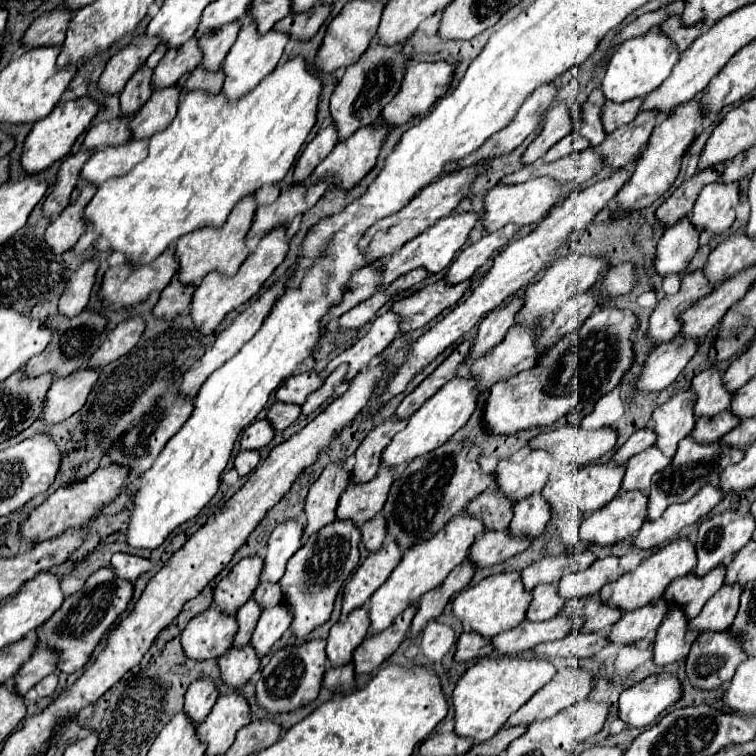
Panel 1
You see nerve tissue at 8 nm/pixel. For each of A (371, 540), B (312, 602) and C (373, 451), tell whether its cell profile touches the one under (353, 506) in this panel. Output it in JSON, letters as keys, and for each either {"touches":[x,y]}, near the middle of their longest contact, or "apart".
{"A":{"touches":[370,518]},"B":{"touches":[350,521]},"C":{"touches":[369,479]}}

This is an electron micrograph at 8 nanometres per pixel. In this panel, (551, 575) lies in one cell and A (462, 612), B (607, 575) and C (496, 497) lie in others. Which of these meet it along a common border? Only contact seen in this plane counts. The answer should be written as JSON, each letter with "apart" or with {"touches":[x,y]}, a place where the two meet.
{"A":{"touches":[523,583]},"B":{"touches":[576,571]},"C":"apart"}

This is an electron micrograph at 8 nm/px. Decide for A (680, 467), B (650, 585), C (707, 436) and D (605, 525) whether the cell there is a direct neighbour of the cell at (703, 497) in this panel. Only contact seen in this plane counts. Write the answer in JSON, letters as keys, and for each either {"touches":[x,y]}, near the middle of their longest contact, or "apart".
{"A":{"touches":[683,501]},"B":{"touches":[665,543]},"C":"apart","D":{"touches":[639,529]}}

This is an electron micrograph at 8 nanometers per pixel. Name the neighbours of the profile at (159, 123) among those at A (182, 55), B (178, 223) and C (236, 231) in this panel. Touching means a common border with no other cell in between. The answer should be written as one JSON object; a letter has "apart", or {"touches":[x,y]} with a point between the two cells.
{"A":{"touches":[165,86]},"B":{"touches":[171,121]},"C":"apart"}

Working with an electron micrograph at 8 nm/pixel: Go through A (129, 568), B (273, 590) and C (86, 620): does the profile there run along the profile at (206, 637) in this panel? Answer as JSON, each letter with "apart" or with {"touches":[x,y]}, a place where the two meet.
{"A":"apart","B":"apart","C":"apart"}

